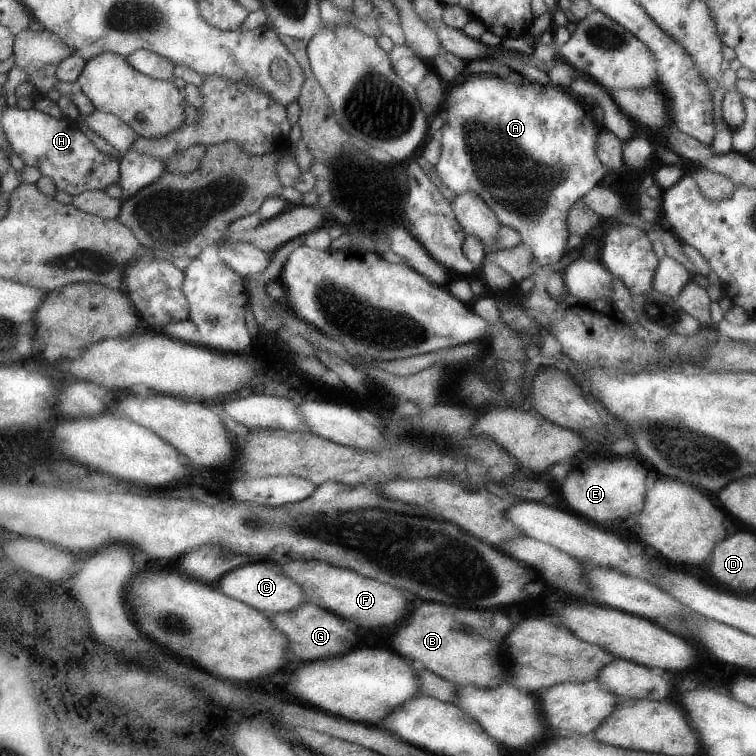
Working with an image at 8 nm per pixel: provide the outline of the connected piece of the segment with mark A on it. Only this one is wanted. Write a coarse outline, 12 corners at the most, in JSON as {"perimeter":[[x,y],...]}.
{"perimeter":[[476,74],[438,112],[441,184],[540,266],[608,170],[559,85]]}

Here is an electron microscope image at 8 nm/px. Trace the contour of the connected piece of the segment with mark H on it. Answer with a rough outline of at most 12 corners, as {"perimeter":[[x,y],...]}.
{"perimeter":[[7,108],[23,162],[78,197],[118,183],[121,159],[76,119]]}

